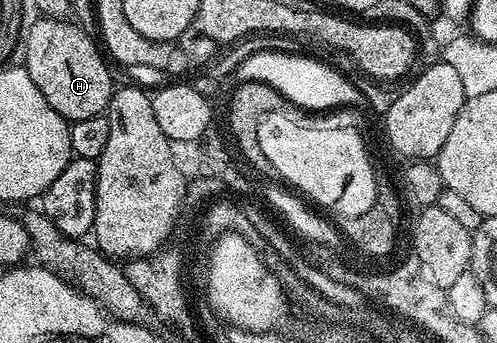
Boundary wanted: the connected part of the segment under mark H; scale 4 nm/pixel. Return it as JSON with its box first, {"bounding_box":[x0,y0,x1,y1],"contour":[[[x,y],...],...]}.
{"bounding_box":[24,19,116,122],"contour":[[[69,19],[36,20],[38,21],[31,28],[29,25],[24,32],[24,67],[32,82],[36,82],[36,90],[40,90],[48,106],[52,106],[52,110],[59,112],[68,122],[103,115],[110,107],[110,96],[114,92],[116,81],[110,77],[110,72],[106,69],[107,61],[99,45],[90,34],[82,31]]]}

